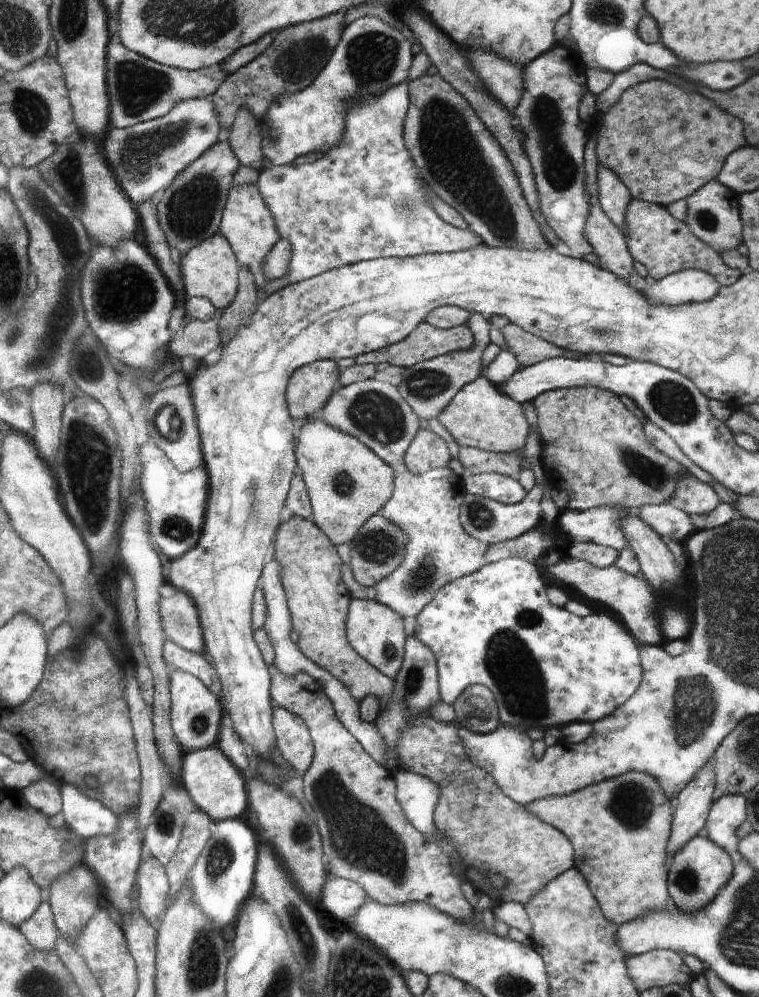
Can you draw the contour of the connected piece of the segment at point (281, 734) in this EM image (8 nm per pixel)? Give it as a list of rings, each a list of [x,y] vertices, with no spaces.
[[[275,706],[272,721],[276,746],[284,760],[297,772],[307,773],[314,761],[314,743],[304,719],[286,708]]]

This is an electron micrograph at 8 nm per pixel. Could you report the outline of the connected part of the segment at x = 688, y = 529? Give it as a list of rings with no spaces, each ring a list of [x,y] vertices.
[[[669,502],[658,505],[646,505],[636,510],[640,520],[652,526],[662,538],[672,538],[678,543],[686,542],[695,533],[694,522],[690,516]]]

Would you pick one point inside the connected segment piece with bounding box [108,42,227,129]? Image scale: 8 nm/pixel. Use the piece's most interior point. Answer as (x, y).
(141, 89)

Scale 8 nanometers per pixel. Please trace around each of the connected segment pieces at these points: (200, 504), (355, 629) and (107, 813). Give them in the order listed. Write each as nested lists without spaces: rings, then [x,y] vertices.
[[[152,438],[139,446],[139,460],[142,498],[146,500],[146,512],[150,516],[148,536],[152,546],[160,550],[160,554],[164,554],[167,562],[172,562],[189,553],[188,550],[195,548],[200,540],[202,524],[205,524],[204,512],[207,512],[206,498],[210,475],[206,474],[204,468],[179,471]]]
[[[371,598],[366,600],[353,599],[347,618],[347,636],[351,646],[376,667],[380,674],[396,680],[403,668],[404,654],[407,648],[407,636],[403,618],[390,607],[380,604]]]
[[[72,783],[64,784],[63,798],[65,821],[74,832],[88,840],[116,834],[118,816],[106,803]]]

